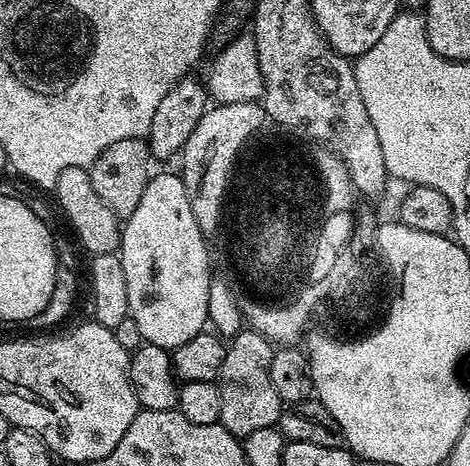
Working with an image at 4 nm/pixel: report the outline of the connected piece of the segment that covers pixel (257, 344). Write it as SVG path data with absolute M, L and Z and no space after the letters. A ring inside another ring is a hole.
M244 328L226 343L225 364L221 364L219 381L221 392L221 416L218 425L242 440L249 432L258 432L278 423L284 403L273 388L270 368L273 364L273 342L263 334L250 328Z

